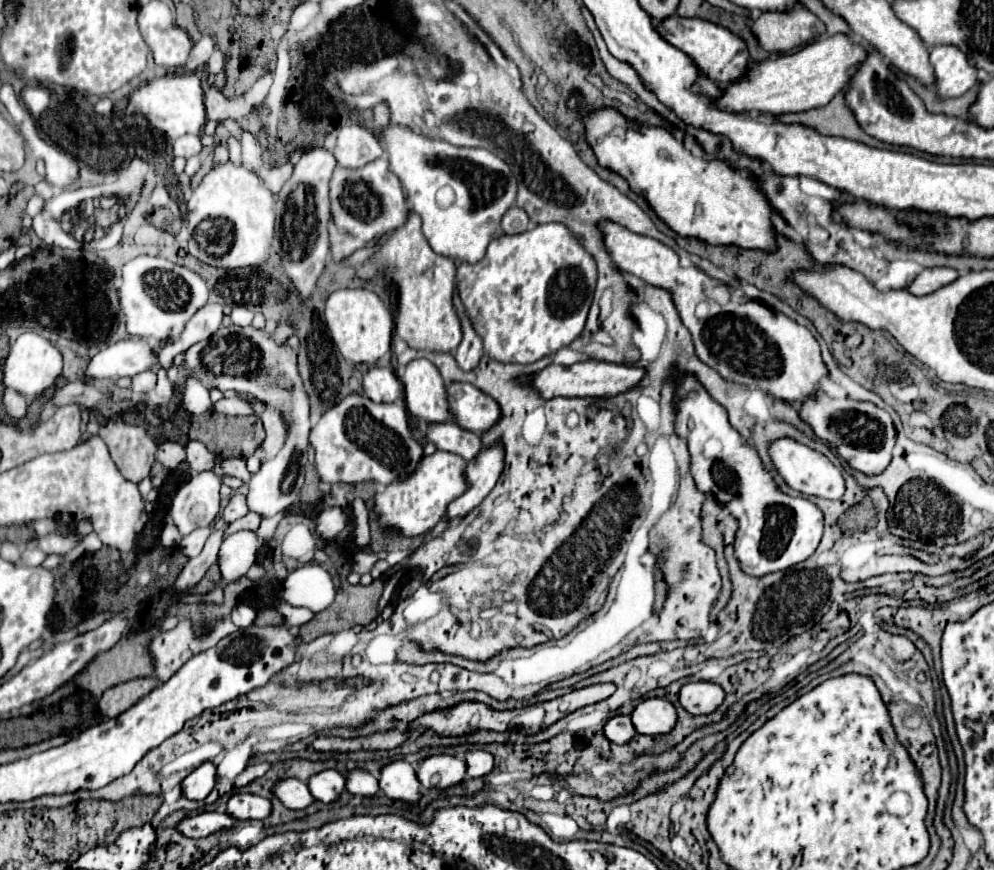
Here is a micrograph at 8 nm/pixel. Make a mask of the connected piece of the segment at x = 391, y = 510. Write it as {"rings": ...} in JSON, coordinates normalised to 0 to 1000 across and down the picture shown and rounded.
{"rings":[[[439,518],[437,523],[427,525],[423,530],[423,537],[419,537],[419,541],[410,551],[398,553],[378,569],[376,587],[384,606],[400,608],[404,615],[410,615],[410,617],[416,617],[435,608],[447,594],[449,580],[469,564],[467,537],[469,537],[469,530],[463,528],[463,523],[455,523],[451,518]]]}

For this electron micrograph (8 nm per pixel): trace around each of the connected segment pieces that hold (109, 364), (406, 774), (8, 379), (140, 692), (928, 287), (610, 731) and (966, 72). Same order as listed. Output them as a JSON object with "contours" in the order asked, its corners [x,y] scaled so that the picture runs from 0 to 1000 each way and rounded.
{"contours":[[[[119,392],[101,401],[87,422],[91,436],[119,436],[133,433],[141,424],[157,417],[157,408],[139,392]]],[[[394,875],[384,882],[382,907],[388,916],[402,918],[412,925],[419,925],[425,918],[425,900],[410,875]]],[[[24,383],[16,390],[16,394],[10,399],[10,408],[4,417],[4,443],[18,447],[28,461],[34,461],[44,447],[54,443],[56,433],[62,429],[62,408],[60,403],[50,394],[46,385],[30,385]]],[[[155,778],[133,780],[117,790],[111,790],[109,794],[105,794],[103,803],[99,806],[99,817],[105,824],[117,824],[129,813],[133,813],[137,806],[141,806],[145,799],[149,799],[155,790],[159,790]]],[[[938,307],[938,309],[930,309],[913,330],[911,334],[915,334],[918,339],[934,339],[942,332],[946,332],[948,328],[958,325],[964,318],[964,314],[956,307]]],[[[620,822],[616,824],[610,836],[608,836],[608,845],[616,852],[616,854],[622,854],[622,856],[628,856],[632,854],[638,845],[640,845],[640,838],[638,838],[638,831],[632,822]]],[[[938,54],[936,72],[940,77],[944,114],[948,116],[970,109],[982,95],[982,79],[964,54]]]]}

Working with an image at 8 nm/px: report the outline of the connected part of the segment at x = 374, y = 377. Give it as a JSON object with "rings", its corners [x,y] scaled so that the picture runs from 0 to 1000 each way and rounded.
{"rings":[[[374,422],[366,431],[366,452],[376,463],[396,463],[406,454],[394,422]]]}

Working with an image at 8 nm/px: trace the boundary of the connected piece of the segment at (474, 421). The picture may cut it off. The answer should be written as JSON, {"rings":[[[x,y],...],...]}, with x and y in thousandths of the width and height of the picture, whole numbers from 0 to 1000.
{"rings":[[[453,440],[449,443],[449,447],[453,470],[461,489],[465,489],[467,493],[487,498],[503,484],[503,466],[473,440]]]}

